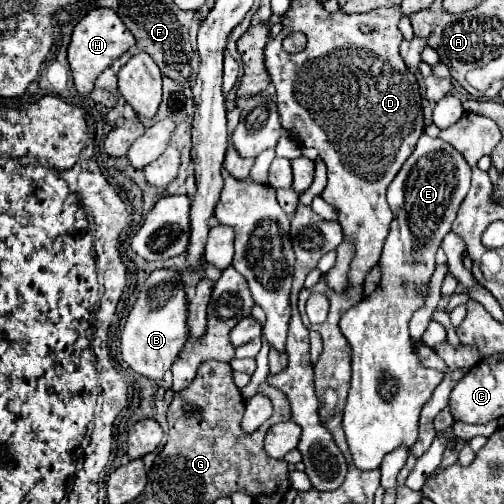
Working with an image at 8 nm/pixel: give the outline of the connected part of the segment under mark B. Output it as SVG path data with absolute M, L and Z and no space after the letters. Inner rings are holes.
M174 268L154 270L148 276L122 330L120 352L122 352L124 362L138 374L152 380L160 380L164 372L170 370L178 352L186 344L186 338L188 338L186 316L188 312L186 312L184 286L182 286L178 270Z

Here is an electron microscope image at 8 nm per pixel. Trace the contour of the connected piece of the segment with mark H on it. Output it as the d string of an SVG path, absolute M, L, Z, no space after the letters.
M96 8L88 12L72 30L68 44L68 64L72 70L74 86L80 94L88 94L94 88L98 74L108 68L116 58L120 58L128 48L134 46L134 36L124 28L124 22L110 8Z

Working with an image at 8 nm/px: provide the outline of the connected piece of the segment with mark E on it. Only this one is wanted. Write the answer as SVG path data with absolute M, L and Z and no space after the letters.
M426 134L420 136L412 156L404 162L392 184L388 186L388 204L394 212L394 220L390 226L390 234L386 238L380 268L382 268L382 284L360 304L352 306L340 318L340 332L348 340L352 348L352 386L348 392L348 402L342 414L342 428L346 434L346 442L358 470L376 470L382 466L382 460L392 450L406 446L412 448L418 440L418 416L424 402L432 396L434 388L444 378L442 372L428 370L420 366L416 350L412 348L408 322L412 314L424 306L424 300L418 296L416 286L426 284L434 274L434 256L440 248L442 238L450 232L450 226L456 218L458 206L470 190L470 166L450 144L440 138L430 138Z

